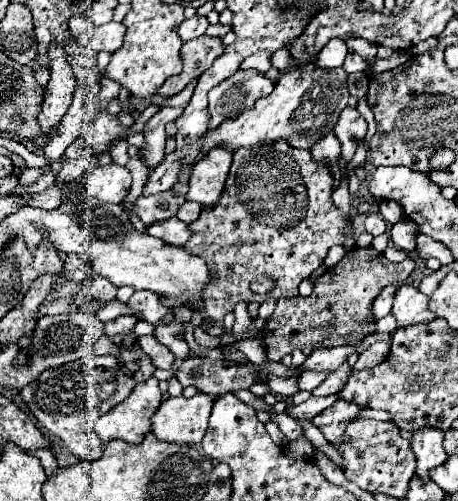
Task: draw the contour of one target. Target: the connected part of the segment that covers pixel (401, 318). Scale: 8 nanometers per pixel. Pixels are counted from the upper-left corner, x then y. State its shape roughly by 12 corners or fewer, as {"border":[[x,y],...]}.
{"border":[[399,286],[391,314],[399,328],[433,320],[429,298]]}

